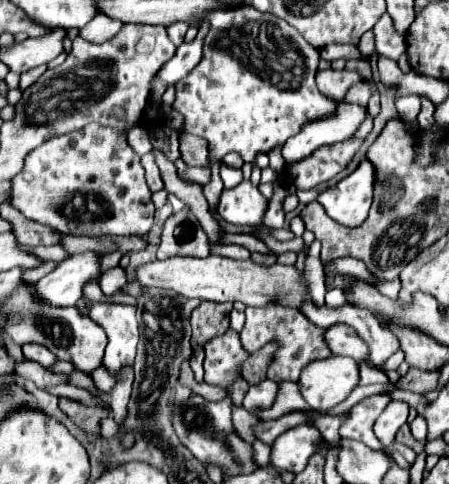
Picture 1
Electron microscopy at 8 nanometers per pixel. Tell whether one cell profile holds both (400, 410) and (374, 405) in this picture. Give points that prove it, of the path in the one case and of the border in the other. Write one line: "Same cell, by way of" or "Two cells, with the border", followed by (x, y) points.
Two cells, with the border (389, 448), (378, 441), (373, 432), (373, 426), (375, 420), (377, 420), (392, 399)

